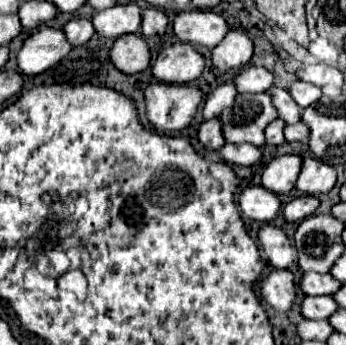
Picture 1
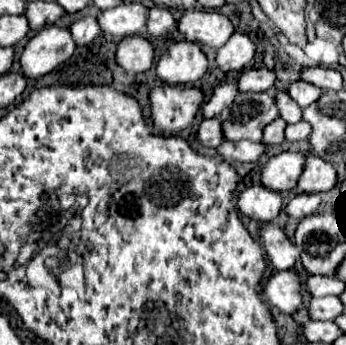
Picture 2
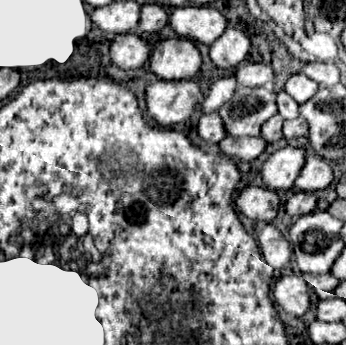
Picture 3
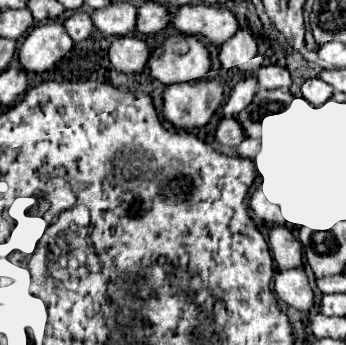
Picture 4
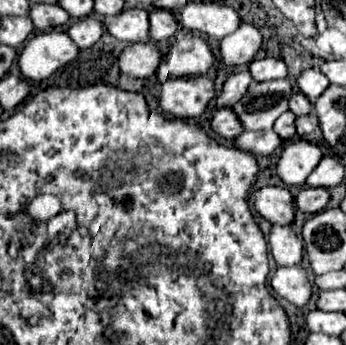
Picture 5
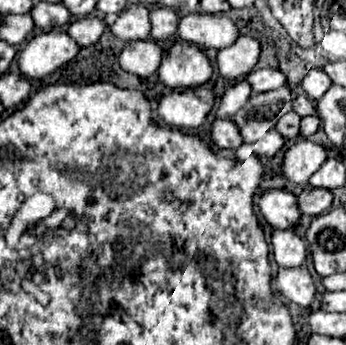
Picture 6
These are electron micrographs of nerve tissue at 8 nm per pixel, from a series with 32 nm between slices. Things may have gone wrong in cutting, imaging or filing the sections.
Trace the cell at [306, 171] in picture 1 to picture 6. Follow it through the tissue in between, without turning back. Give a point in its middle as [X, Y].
[332, 176]

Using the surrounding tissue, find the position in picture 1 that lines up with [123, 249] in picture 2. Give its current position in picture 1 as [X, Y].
[126, 253]

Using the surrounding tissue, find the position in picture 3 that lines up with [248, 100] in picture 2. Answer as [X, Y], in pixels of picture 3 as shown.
[244, 96]

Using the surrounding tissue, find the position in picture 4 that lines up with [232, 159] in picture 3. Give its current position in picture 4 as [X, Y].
[244, 162]

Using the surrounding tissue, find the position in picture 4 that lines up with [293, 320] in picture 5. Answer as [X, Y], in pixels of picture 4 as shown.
[300, 325]

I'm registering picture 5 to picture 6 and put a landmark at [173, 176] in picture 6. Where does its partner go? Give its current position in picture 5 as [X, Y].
[176, 164]

